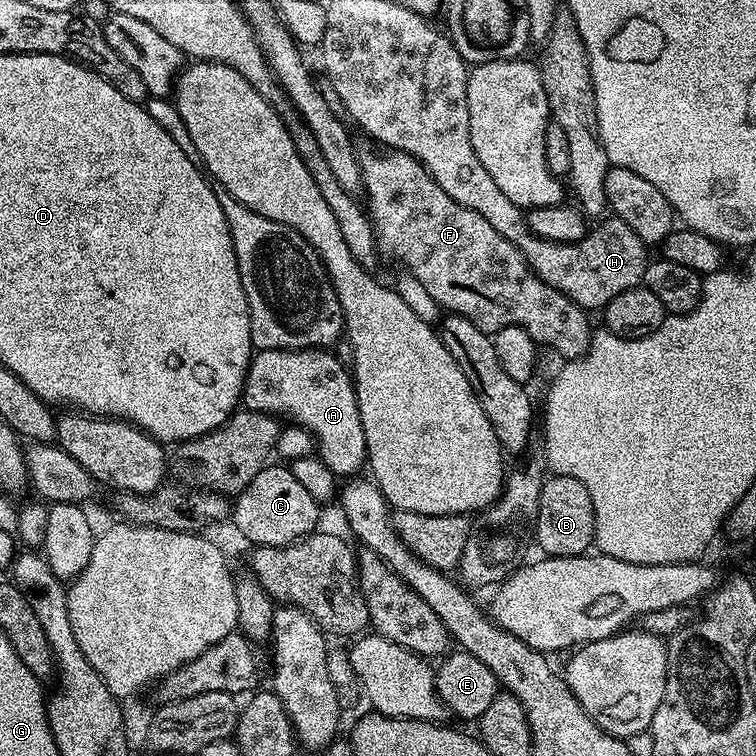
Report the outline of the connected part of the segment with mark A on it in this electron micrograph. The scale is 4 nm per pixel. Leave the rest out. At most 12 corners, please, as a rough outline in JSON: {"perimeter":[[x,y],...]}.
{"perimeter":[[318,348],[257,351],[249,412],[293,416],[338,478],[368,447],[353,377]]}

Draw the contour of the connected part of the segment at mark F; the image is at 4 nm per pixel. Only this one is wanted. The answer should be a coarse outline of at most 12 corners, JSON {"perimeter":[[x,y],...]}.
{"perimeter":[[410,154],[359,159],[383,255],[565,361],[589,313]]}

